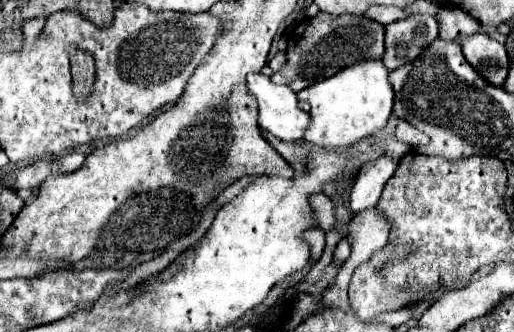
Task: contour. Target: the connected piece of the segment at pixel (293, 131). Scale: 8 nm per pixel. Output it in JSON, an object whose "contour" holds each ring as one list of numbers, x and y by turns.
{"contour":[[262,73,248,75,248,91,258,101,258,125,282,141,300,141,310,119,298,107,296,93,274,85]]}

